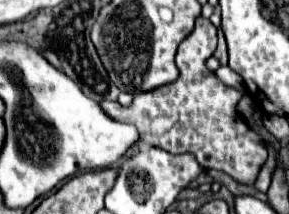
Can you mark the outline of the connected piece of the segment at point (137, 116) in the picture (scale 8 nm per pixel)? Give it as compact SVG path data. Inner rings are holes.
M199 16L195 20L195 30L179 46L177 66L181 74L173 84L165 84L151 92L139 92L129 108L111 100L101 102L101 108L119 122L135 124L147 144L165 148L171 154L193 152L205 170L221 170L241 184L241 166L263 166L267 148L261 146L261 136L253 132L237 112L243 90L225 86L217 74L207 68L205 60L215 52L215 46L217 28L207 18Z

